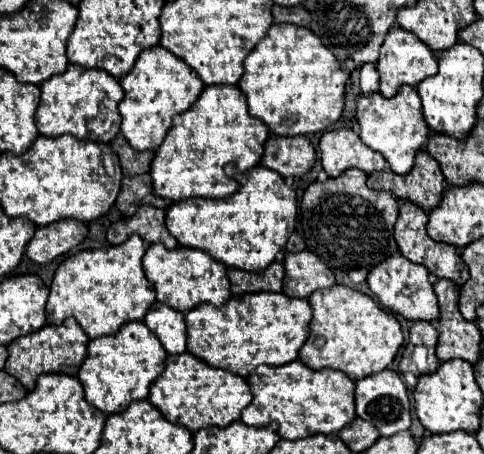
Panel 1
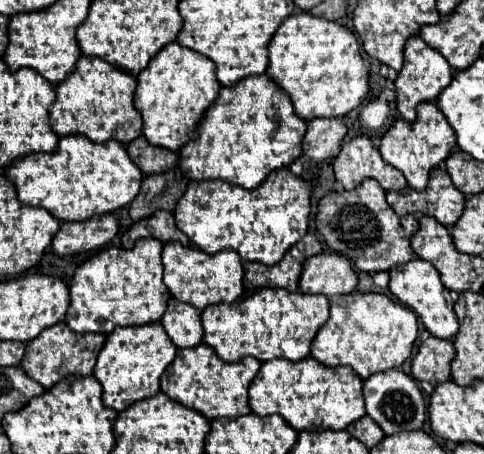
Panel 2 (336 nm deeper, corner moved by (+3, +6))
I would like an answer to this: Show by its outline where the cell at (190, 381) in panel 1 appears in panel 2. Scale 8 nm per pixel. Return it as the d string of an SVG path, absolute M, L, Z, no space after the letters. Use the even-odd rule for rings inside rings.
M200 344L196 348L184 348L178 352L176 360L164 372L162 392L168 394L172 400L182 402L184 406L192 406L194 410L204 414L208 420L238 418L252 412L248 404L248 386L252 378L258 374L260 364L262 364L260 360L250 356L246 356L240 362L226 364L206 344Z

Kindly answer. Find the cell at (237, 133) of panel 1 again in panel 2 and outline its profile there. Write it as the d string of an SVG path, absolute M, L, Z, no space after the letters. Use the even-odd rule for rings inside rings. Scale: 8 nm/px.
M268 74L248 76L236 86L222 88L200 124L200 136L180 148L178 168L190 180L220 178L242 188L256 188L270 172L288 168L302 156L306 122L294 114L290 98Z

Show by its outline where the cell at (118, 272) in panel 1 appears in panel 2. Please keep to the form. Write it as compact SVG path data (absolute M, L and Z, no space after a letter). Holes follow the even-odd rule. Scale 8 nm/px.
M156 238L138 240L134 248L104 248L100 254L88 258L74 272L70 286L70 308L66 324L74 332L110 334L116 326L144 326L160 322L170 294L162 282L164 266L160 262L164 244Z

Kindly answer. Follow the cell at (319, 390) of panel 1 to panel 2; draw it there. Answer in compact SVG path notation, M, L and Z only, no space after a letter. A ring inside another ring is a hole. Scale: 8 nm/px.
M276 358L264 362L250 384L250 406L258 416L280 414L298 432L314 430L314 418L322 418L322 428L326 430L342 430L366 414L362 380L358 374L350 366L326 368L314 358L304 358L300 362Z

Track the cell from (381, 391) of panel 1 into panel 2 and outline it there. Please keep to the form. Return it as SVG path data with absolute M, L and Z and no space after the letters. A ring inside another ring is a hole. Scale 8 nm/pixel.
M386 370L378 372L364 382L364 400L368 416L386 432L396 434L402 430L418 430L424 426L426 420L426 402L414 378L400 370Z

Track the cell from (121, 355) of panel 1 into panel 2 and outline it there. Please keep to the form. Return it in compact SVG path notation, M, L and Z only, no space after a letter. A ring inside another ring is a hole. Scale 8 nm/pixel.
M160 322L146 326L130 326L130 328L114 328L106 336L106 344L98 356L94 376L102 384L102 400L116 412L126 410L138 400L150 398L160 392L160 376L166 366L176 358L176 346L168 338L166 330Z

